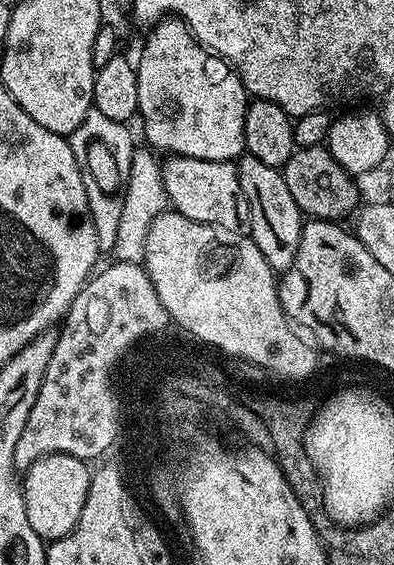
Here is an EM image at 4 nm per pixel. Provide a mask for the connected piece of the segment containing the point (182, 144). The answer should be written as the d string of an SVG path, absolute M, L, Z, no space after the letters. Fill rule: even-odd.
M167 17L161 19L159 23L155 23L149 28L146 44L142 47L142 56L136 59L136 93L138 94L138 115L142 119L142 131L146 134L145 142L149 144L155 152L169 153L170 155L183 155L184 157L196 157L204 161L234 161L246 151L246 142L244 141L244 117L246 116L246 108L248 106L248 92L242 79L234 72L234 68L230 66L226 60L215 55L213 51L206 50L193 35L190 34L189 27L177 17Z

